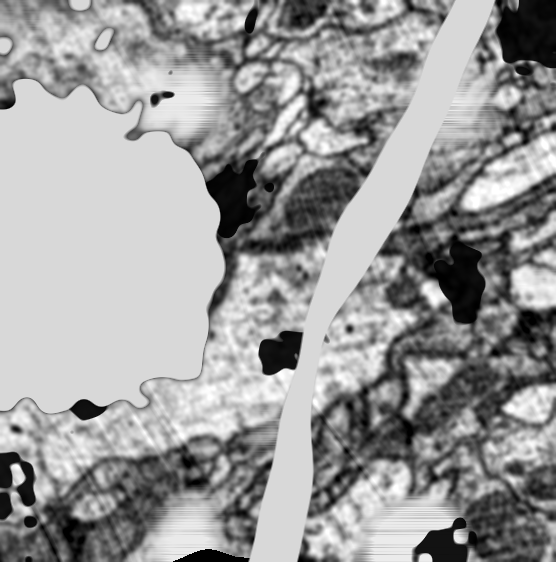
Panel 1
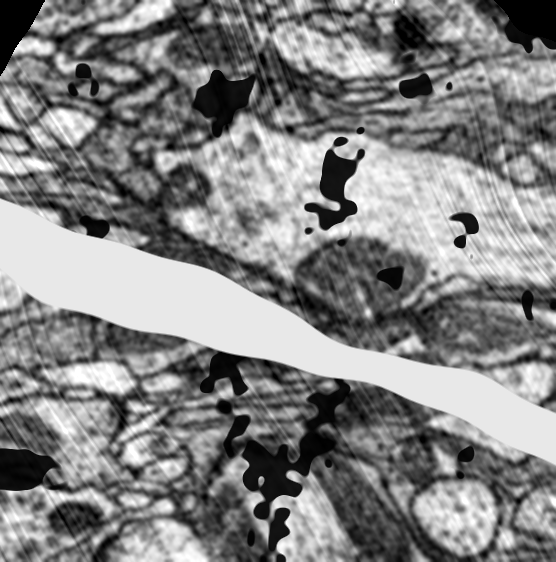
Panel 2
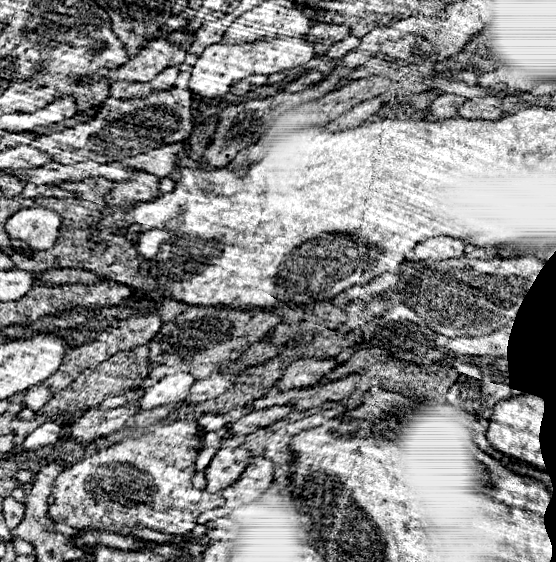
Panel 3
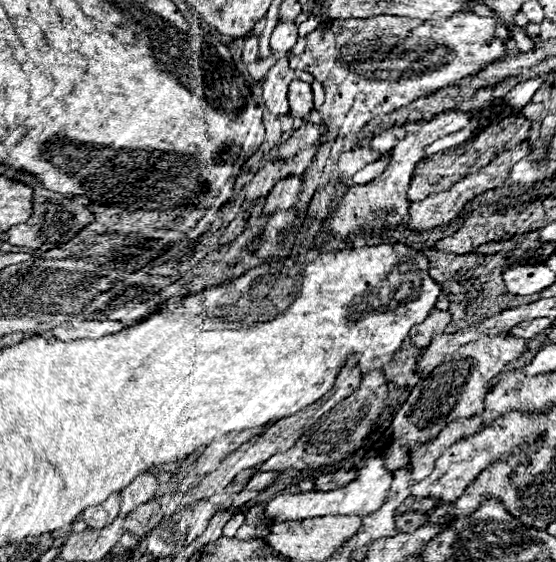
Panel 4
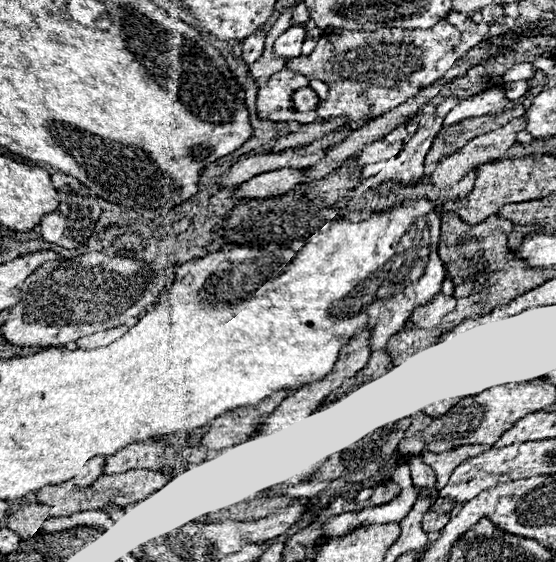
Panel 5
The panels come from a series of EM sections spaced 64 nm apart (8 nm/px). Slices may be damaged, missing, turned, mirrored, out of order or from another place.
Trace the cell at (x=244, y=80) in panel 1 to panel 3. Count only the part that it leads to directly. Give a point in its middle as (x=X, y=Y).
(x=255, y=479)

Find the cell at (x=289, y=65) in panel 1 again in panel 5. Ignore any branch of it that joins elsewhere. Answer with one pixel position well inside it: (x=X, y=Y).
(x=305, y=100)

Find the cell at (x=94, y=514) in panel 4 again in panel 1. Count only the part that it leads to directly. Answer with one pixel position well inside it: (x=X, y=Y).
(x=105, y=476)

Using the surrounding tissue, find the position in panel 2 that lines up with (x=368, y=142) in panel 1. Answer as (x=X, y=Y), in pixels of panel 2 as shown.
(x=80, y=364)

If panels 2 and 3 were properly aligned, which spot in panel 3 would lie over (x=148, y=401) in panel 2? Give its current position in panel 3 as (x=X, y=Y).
(x=222, y=409)

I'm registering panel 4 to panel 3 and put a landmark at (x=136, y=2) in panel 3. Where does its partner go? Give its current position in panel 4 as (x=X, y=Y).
(x=485, y=533)

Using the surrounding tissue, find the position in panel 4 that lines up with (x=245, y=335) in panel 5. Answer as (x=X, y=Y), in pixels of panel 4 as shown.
(x=260, y=361)

